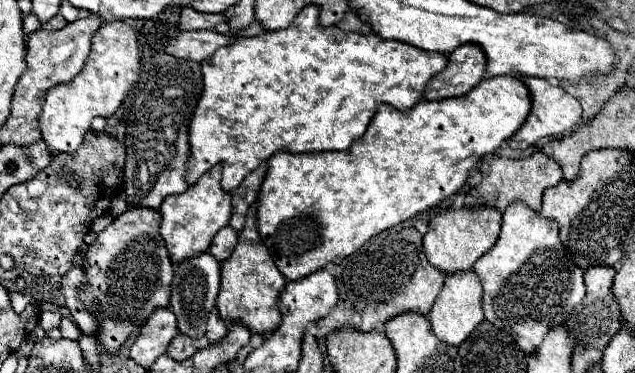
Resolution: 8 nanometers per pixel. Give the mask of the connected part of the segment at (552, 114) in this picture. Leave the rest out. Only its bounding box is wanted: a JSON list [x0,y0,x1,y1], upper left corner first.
[507,77,583,149]

